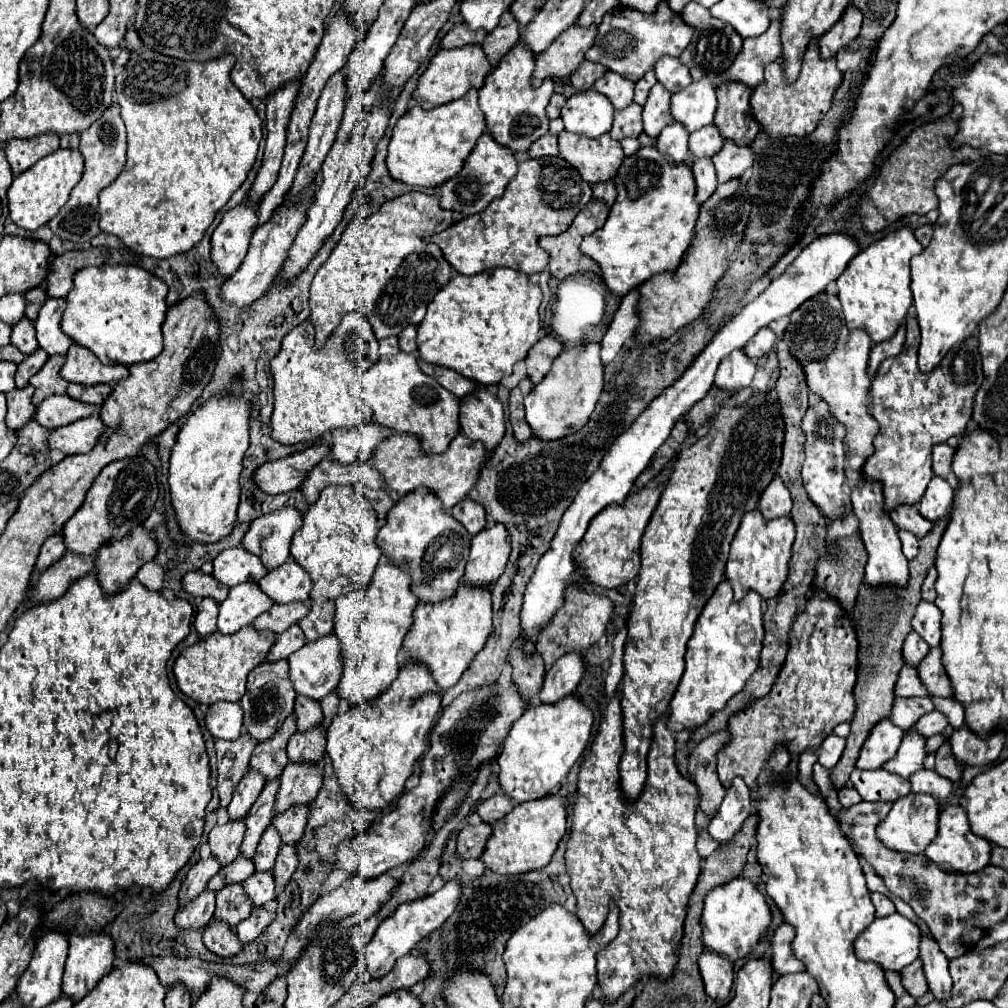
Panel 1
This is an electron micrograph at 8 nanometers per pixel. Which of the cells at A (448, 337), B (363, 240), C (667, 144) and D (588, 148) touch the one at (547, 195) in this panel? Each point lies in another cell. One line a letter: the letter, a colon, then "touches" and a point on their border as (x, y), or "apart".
A: touches (493, 268)
B: touches (440, 248)
C: apart
D: touches (576, 170)

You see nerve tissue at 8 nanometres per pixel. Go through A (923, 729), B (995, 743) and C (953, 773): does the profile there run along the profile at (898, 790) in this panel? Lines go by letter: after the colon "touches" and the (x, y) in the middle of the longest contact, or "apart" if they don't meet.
A: apart
B: apart
C: apart

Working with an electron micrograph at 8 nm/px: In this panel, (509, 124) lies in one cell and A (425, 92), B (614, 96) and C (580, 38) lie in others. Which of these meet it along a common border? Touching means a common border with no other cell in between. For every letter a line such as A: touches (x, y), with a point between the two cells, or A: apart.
A: touches (484, 79)
B: apart
C: touches (542, 81)

